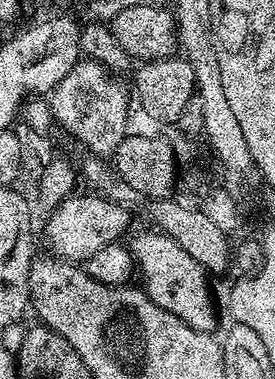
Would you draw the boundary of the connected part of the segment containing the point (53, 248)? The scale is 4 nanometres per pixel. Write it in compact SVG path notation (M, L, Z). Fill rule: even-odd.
M73 195L65 198L47 214L48 222L44 225L44 237L48 240L47 252L61 261L87 263L90 255L102 251L102 247L119 242L120 236L129 232L129 210L105 197L87 196Z

